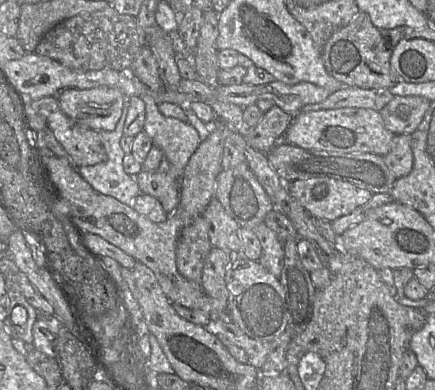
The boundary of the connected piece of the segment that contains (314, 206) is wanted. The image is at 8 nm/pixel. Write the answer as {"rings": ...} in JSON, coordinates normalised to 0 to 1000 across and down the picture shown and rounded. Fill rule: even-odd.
{"rings":[[[763,456],[680,462],[660,472],[660,482],[720,559],[759,569],[807,549],[857,503],[841,485]]]}

